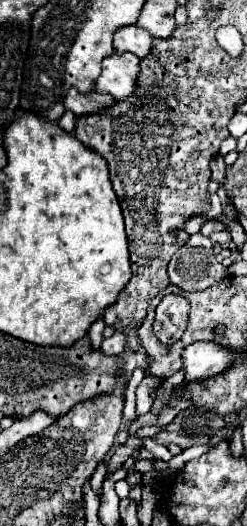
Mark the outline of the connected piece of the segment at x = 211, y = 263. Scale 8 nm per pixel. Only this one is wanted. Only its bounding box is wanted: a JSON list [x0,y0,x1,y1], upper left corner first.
[169,234,227,292]

